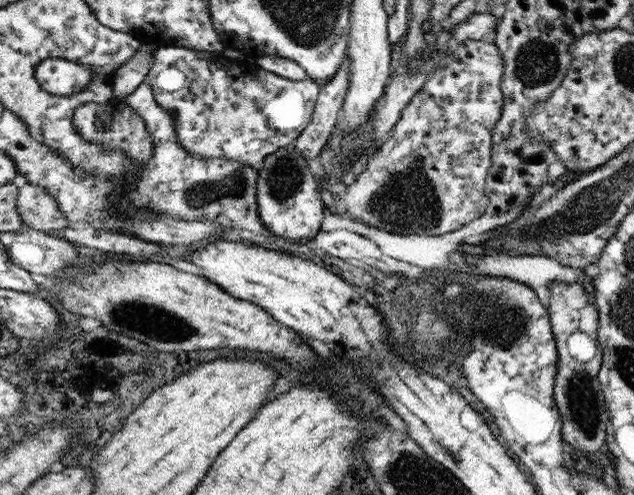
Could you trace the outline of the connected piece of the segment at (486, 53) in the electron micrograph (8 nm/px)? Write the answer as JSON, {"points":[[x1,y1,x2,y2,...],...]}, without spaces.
{"points":[[465,40,463,43,456,44,453,51,448,56,448,62,441,70,436,70,436,74,428,77,422,90,415,94,411,101,404,107,399,120,394,124,393,134,391,138,378,149,377,156,373,156,369,160,369,164,365,166,365,172,361,170,361,174,357,172,353,184,344,186,340,189,335,188,333,196,333,212,339,216,345,216,347,212,351,215,351,220,359,220,371,228,385,230,391,234,403,234,403,236,439,236,439,234,447,234,458,228,463,228,465,224,477,220,485,212,489,206,489,195,486,192,486,180,489,178,490,166,493,164,493,130,495,124,504,113,504,92,503,78,505,71,505,59,499,51,499,47,493,44,486,44,481,40]]}

